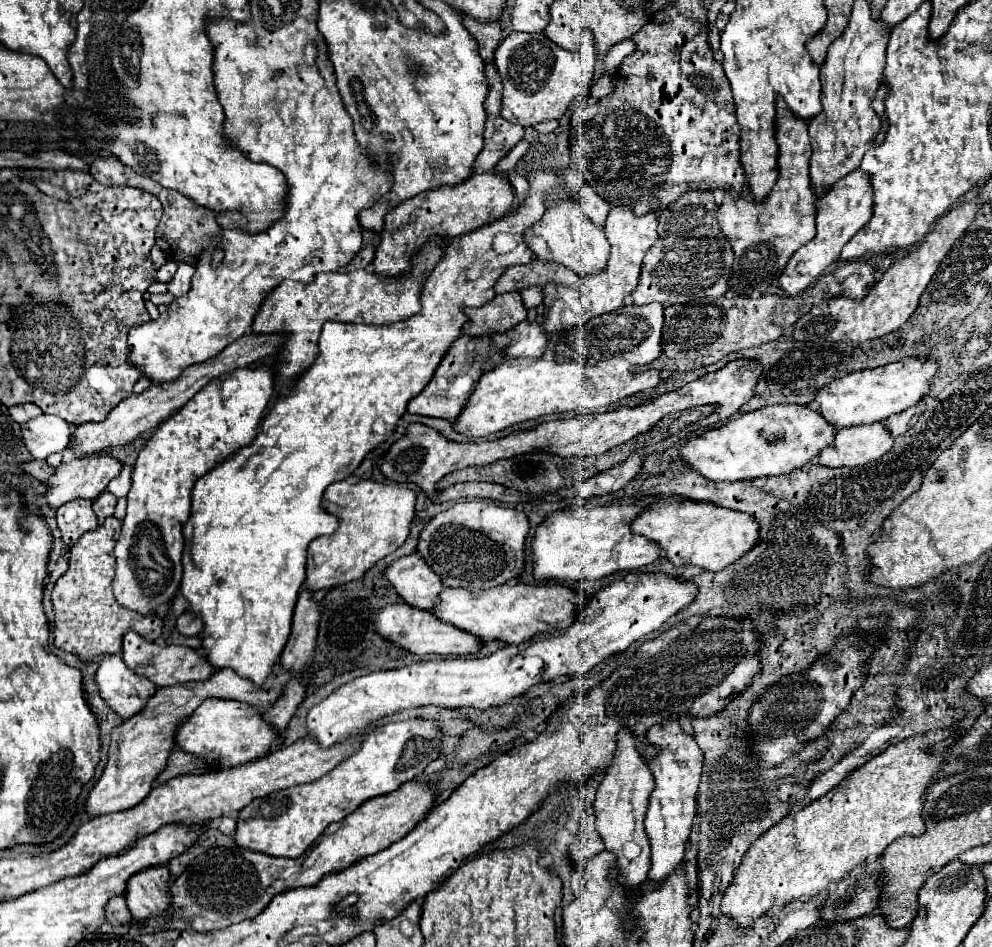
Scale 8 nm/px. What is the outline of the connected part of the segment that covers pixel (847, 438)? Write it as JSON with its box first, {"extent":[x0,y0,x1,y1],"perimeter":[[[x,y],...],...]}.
{"extent":[818,423,894,467],"perimeter":[[[884,423],[846,427],[836,431],[834,447],[826,447],[818,455],[824,467],[858,467],[880,459],[892,449],[894,437],[886,431]]]}

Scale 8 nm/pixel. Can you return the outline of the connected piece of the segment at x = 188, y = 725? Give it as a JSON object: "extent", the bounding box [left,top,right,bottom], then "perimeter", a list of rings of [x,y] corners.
{"extent":[174,697,282,769],"perimeter":[[[214,697],[202,701],[200,707],[180,723],[174,741],[182,751],[190,755],[200,755],[200,759],[216,769],[244,765],[246,761],[264,757],[272,747],[282,743],[280,735],[276,735],[272,727],[264,723],[262,713],[256,711],[252,705]]]}

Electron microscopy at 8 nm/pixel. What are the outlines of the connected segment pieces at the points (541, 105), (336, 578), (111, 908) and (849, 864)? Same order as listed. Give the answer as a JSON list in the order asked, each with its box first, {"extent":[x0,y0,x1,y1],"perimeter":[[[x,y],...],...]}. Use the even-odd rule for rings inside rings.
[{"extent":[494,31,594,127],"perimeter":[[[584,31],[580,51],[566,51],[544,33],[510,33],[494,51],[494,63],[502,77],[502,117],[522,127],[534,127],[546,119],[560,119],[568,105],[590,89],[594,77],[594,35]]]},{"extent":[306,475,416,591],"perimeter":[[[350,475],[332,483],[324,491],[322,507],[338,515],[340,525],[332,535],[318,537],[308,545],[306,587],[320,591],[354,581],[366,573],[378,559],[396,551],[408,537],[414,519],[416,493],[404,487],[388,487],[384,483]]]},{"extent":[106,895,132,927],"perimeter":[[[116,895],[116,897],[112,897],[112,899],[108,901],[108,905],[106,905],[106,919],[108,919],[108,923],[110,923],[112,927],[130,923],[132,915],[130,915],[130,911],[128,911],[128,907],[126,907],[124,895]]]},{"extent":[720,731,950,927],"perimeter":[[[932,731],[932,733],[928,733],[928,735],[908,737],[908,739],[900,741],[898,745],[890,745],[890,747],[888,747],[886,751],[882,751],[878,757],[870,759],[866,765],[862,765],[862,767],[858,767],[854,773],[850,773],[840,785],[832,787],[824,797],[816,799],[814,803],[802,807],[798,813],[794,813],[794,815],[782,819],[780,823],[776,823],[776,825],[774,825],[770,831],[766,831],[758,841],[754,841],[752,847],[750,847],[750,849],[746,851],[746,855],[742,857],[740,867],[734,871],[734,879],[732,879],[730,887],[726,889],[726,893],[724,893],[724,897],[722,897],[720,913],[726,915],[730,921],[734,921],[738,927],[750,927],[758,917],[762,917],[762,915],[766,915],[766,913],[776,913],[776,911],[780,911],[780,909],[782,909],[784,905],[788,905],[788,903],[794,903],[794,901],[804,901],[804,903],[806,903],[806,901],[812,901],[812,899],[818,897],[820,893],[828,891],[828,885],[842,881],[856,865],[864,863],[866,859],[878,859],[878,857],[882,855],[882,851],[884,851],[890,843],[894,843],[898,837],[902,837],[902,835],[914,835],[914,837],[922,835],[922,833],[924,833],[924,821],[922,821],[922,815],[920,815],[920,813],[922,813],[922,797],[924,797],[924,793],[926,793],[928,783],[932,781],[934,773],[936,773],[938,767],[940,767],[940,757],[930,755],[924,747],[926,747],[926,745],[932,745],[932,743],[938,743],[938,741],[946,739],[948,735],[950,735],[950,731]]]}]

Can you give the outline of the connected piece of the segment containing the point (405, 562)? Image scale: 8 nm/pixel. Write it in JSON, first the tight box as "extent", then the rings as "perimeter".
{"extent":[386,555,442,609],"perimeter":[[[406,555],[392,561],[386,571],[386,579],[396,589],[396,593],[412,607],[430,609],[436,603],[438,591],[442,591],[442,581],[434,571],[416,555]]]}

